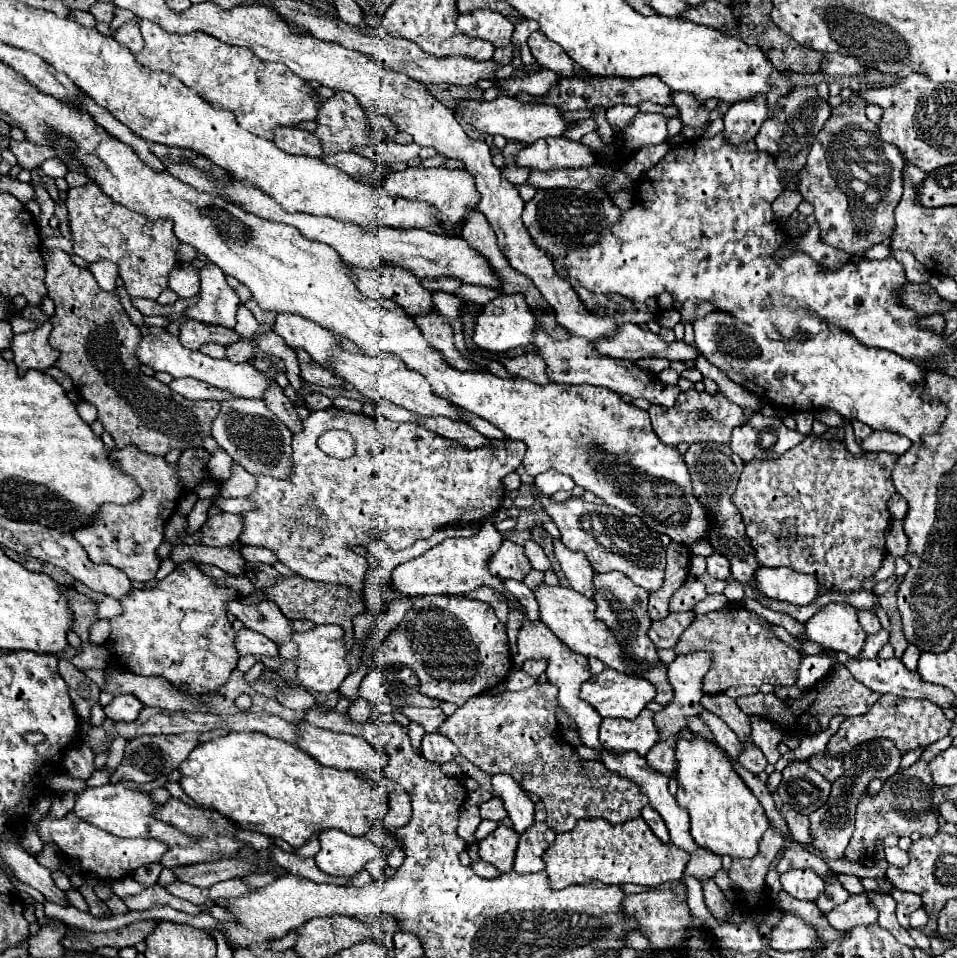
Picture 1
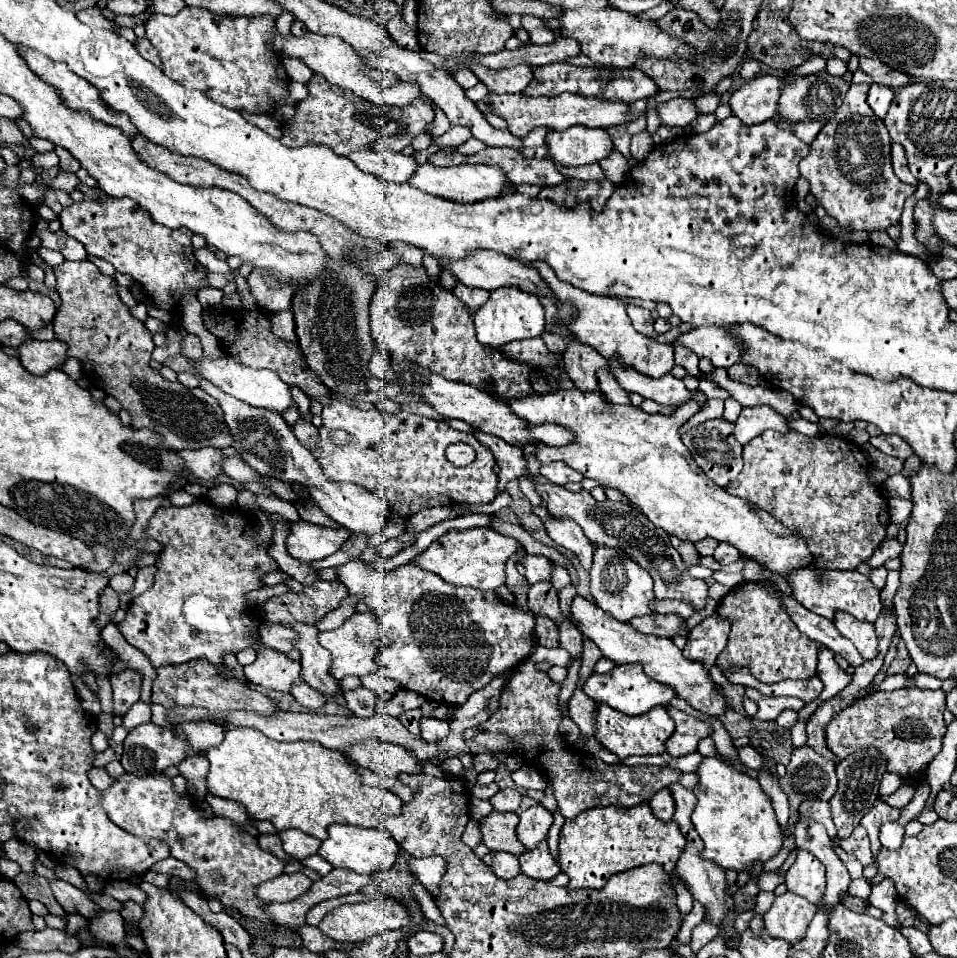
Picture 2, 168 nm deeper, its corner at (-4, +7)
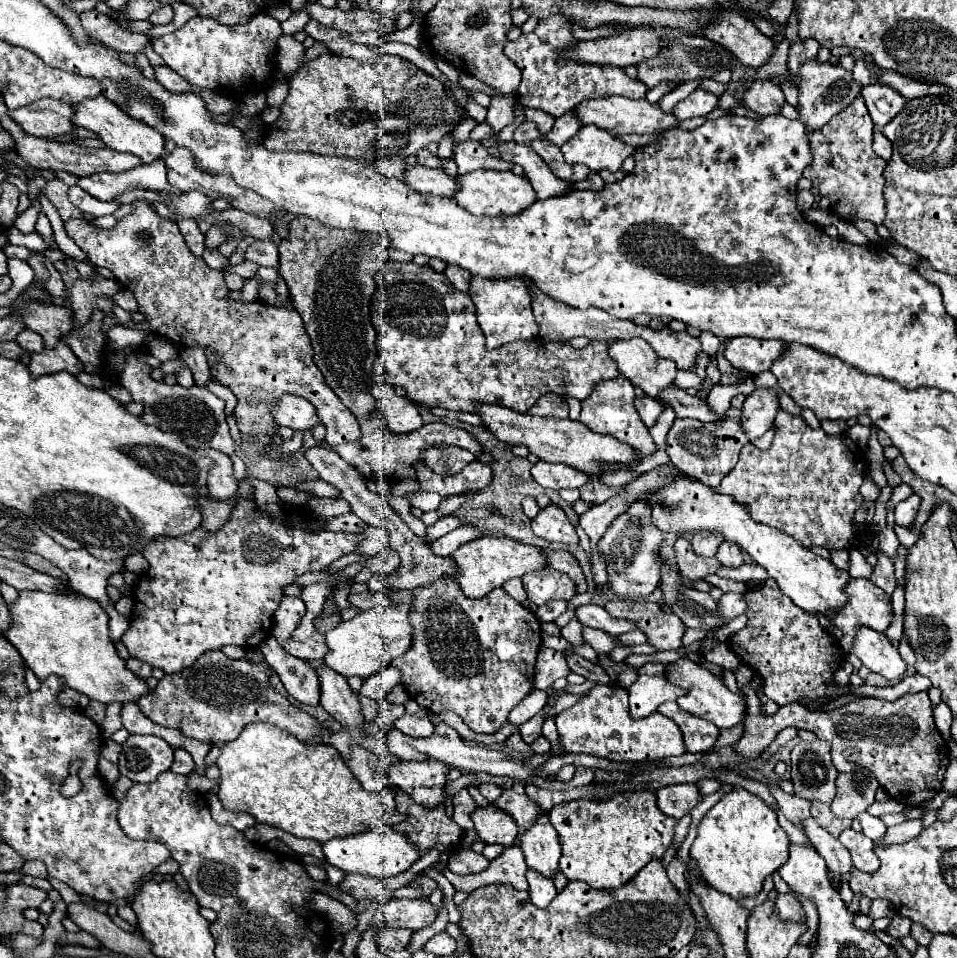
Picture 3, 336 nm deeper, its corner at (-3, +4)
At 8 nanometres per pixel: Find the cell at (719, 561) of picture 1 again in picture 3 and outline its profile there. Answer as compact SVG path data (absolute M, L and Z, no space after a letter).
M723 541L719 545L719 551L715 555L719 559L721 565L725 567L739 567L743 565L743 557L741 557L741 549L737 545L731 545L729 541Z

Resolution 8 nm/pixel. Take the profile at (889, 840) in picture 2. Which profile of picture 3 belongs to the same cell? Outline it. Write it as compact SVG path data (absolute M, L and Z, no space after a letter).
M861 813L861 815L859 815L859 821L861 821L861 827L863 827L863 833L865 833L869 839L873 839L873 841L881 839L881 837L885 835L885 831L887 831L885 823L883 823L879 817L873 817L873 815L869 815L869 813Z

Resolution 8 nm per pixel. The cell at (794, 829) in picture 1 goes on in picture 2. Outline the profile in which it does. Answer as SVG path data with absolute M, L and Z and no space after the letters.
M806 800L802 802L800 806L800 812L806 816L812 816L816 822L824 824L826 830L828 830L828 836L830 838L836 838L836 826L832 822L832 816L830 816L830 804L824 802L824 800Z

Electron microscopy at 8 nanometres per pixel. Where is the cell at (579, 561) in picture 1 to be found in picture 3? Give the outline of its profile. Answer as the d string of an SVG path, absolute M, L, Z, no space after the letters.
M551 503L541 513L531 521L531 529L537 537L553 543L565 543L565 545L577 545L579 537L575 533L575 527L567 519L565 511Z

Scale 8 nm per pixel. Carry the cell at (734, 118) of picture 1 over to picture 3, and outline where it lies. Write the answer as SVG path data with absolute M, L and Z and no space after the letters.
M769 79L753 81L743 95L743 105L757 115L777 115L785 103L785 95L781 87Z

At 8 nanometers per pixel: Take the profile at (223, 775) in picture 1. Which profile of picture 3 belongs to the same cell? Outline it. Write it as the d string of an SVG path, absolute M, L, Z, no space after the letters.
M267 723L247 725L235 741L229 741L221 747L221 755L217 759L217 767L221 771L219 779L219 799L225 809L243 811L255 817L257 823L267 823L271 827L283 829L295 837L313 839L319 843L329 841L331 837L345 837L359 831L375 829L381 825L393 825L401 821L401 813L395 805L395 791L371 793L365 791L355 775L345 765L343 757L331 745L307 745L297 737L283 733Z

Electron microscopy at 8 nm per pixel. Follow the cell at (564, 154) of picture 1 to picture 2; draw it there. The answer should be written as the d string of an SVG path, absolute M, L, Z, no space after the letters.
M572 126L564 132L548 134L548 152L554 162L562 166L582 166L608 158L614 144L606 130Z

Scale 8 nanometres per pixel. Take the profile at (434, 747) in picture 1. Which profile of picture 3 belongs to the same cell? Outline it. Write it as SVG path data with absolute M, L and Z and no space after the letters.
M405 713L395 721L395 729L399 729L409 737L429 737L435 731L435 725L429 721L427 713L421 713L421 715Z

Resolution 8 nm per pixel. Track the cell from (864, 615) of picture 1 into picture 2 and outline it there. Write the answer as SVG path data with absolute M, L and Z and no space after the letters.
M800 568L794 574L788 576L788 582L794 588L794 598L814 614L820 614L824 618L834 620L836 612L848 612L858 620L864 622L876 622L882 602L880 602L880 590L868 580L868 576L852 570L852 572L840 572L840 570L824 570L822 574L816 574L814 568Z

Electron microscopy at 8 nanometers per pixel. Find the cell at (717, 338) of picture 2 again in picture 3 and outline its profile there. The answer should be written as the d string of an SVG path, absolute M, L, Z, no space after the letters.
M735 337L725 345L725 359L737 369L757 375L771 367L771 363L781 355L783 347L783 341Z

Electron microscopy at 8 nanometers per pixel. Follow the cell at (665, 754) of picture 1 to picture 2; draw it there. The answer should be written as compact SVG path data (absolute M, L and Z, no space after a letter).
M666 706L666 710L676 722L676 730L666 742L666 750L670 756L678 758L678 756L686 756L690 752L696 752L698 742L702 738L712 736L712 726L708 726L708 722L702 722L700 718L684 714L682 710L676 710L672 706Z

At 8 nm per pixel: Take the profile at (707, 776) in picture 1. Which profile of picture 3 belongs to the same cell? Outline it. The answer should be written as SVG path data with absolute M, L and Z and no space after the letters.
M733 787L713 805L697 825L691 859L697 861L701 877L733 899L757 895L767 875L777 871L789 857L789 837L779 827L773 809L743 787Z

